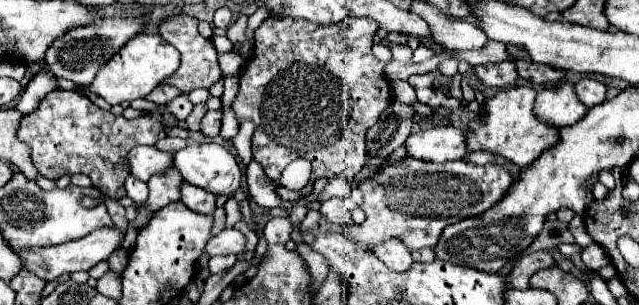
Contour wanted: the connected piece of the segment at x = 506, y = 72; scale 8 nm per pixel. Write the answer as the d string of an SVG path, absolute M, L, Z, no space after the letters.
M504 60L498 64L480 64L474 68L482 86L488 88L510 88L516 86L518 72L514 60Z

